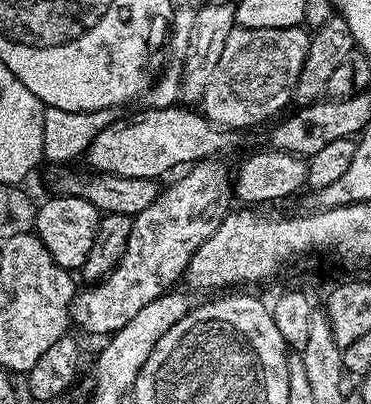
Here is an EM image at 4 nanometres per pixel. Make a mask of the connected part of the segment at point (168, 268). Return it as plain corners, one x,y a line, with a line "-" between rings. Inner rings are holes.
217,158
198,160
188,170
182,171
178,175
182,176
170,188
165,189
164,187
158,193
155,202
151,202
151,206
147,206
147,210
143,210
138,216
133,217
131,238
127,238
127,250
121,261
115,266
115,270
111,270
111,274
104,280
88,285
84,289
86,292
78,291
74,295
71,320
76,327
78,324
83,331
90,332
93,336
108,337
123,326
127,326
127,322
131,322
131,318
135,318
135,314
139,314
139,310
143,310
143,306
147,306
147,302
155,302
155,298
170,291
176,285
173,283
184,277
195,250
199,250
199,246
203,246
203,242
207,242
207,238
211,238
211,234
215,234
215,230
219,230
223,218
229,216
235,204
230,180
231,172
230,169
228,172
220,164
221,162

